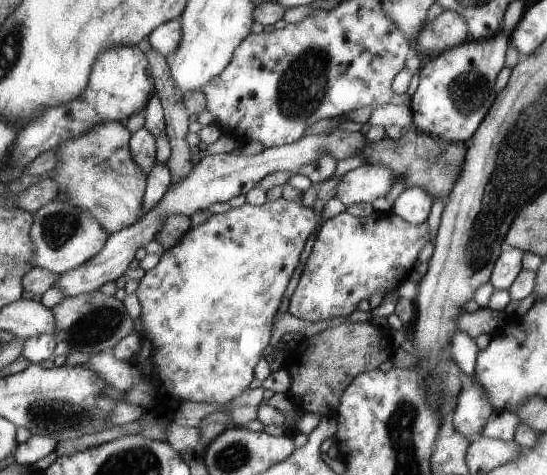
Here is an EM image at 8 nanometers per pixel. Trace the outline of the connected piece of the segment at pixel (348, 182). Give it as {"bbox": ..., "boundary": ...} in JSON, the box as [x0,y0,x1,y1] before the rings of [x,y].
{"bbox":[335,163,397,206],"boundary":[[[367,163],[347,172],[337,185],[335,197],[346,206],[352,203],[372,203],[384,197],[397,179],[387,165]]]}

